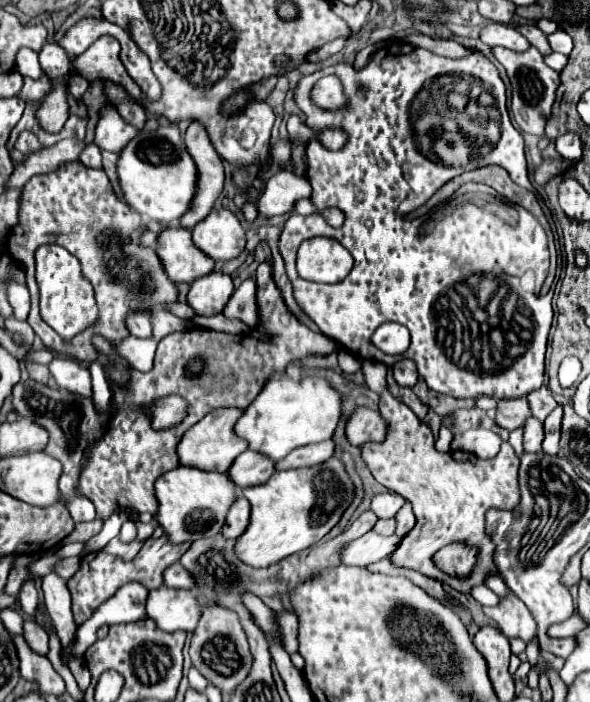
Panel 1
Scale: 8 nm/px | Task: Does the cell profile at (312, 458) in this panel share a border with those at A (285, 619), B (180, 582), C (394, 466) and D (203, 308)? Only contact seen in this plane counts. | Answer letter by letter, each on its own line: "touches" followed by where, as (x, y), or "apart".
A: apart
B: apart
C: apart
D: apart

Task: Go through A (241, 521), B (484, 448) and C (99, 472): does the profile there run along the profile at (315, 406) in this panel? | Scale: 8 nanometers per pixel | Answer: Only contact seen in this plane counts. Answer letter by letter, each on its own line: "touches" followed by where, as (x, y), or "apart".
A: apart
B: apart
C: touches (263, 388)

